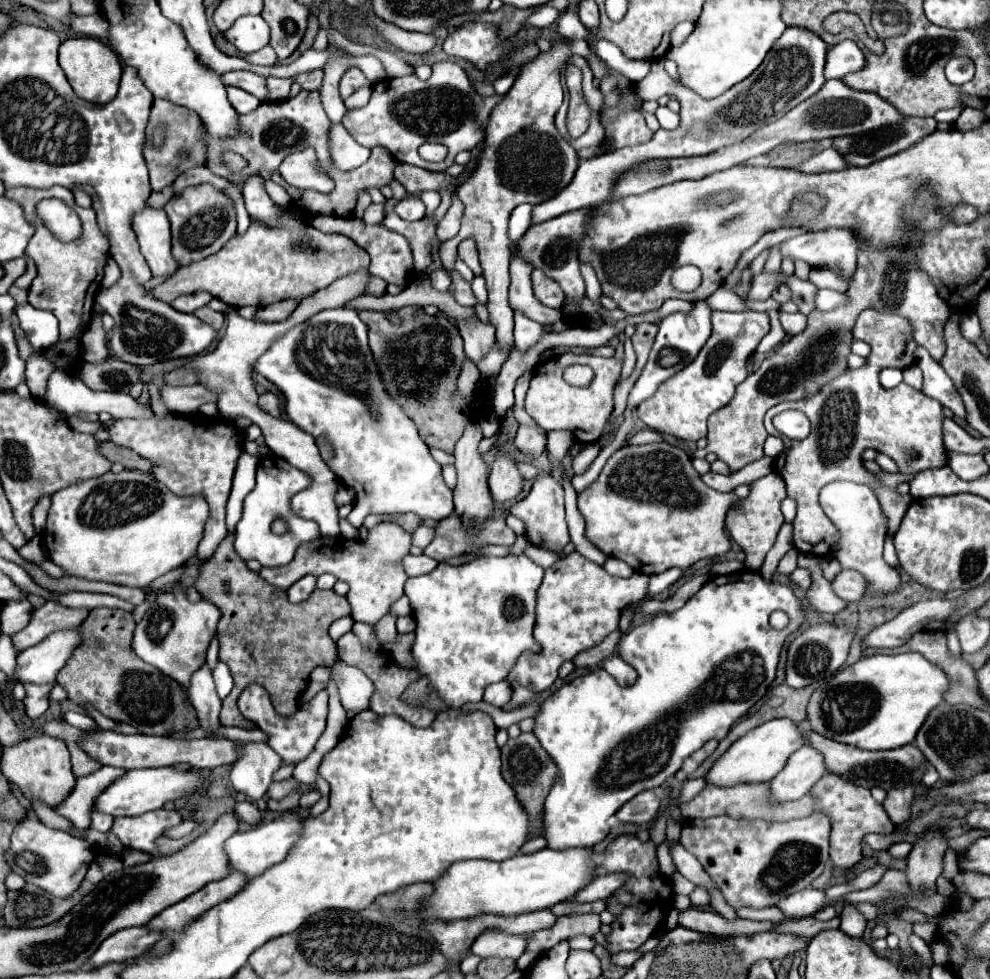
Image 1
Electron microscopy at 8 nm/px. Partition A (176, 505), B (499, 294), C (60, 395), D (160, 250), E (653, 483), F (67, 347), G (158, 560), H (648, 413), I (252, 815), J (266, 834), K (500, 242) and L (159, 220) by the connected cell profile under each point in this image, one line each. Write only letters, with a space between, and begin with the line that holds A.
A G
B K
C
D L
E
F
H
I
J

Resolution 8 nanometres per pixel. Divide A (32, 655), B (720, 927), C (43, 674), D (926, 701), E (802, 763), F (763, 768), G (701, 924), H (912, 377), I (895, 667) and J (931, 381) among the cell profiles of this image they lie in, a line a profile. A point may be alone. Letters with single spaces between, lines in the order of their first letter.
A C
B G
D I
E
F
H
J

